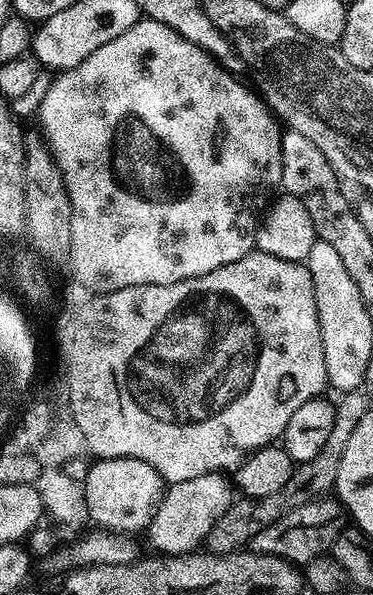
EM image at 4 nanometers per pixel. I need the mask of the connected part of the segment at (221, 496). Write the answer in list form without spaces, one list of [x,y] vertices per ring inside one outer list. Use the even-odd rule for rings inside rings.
[[[222,473],[192,477],[192,481],[171,483],[165,488],[154,519],[150,522],[148,536],[155,552],[162,555],[188,555],[197,552],[212,533],[212,525],[224,517],[224,513],[236,501],[236,487]]]

